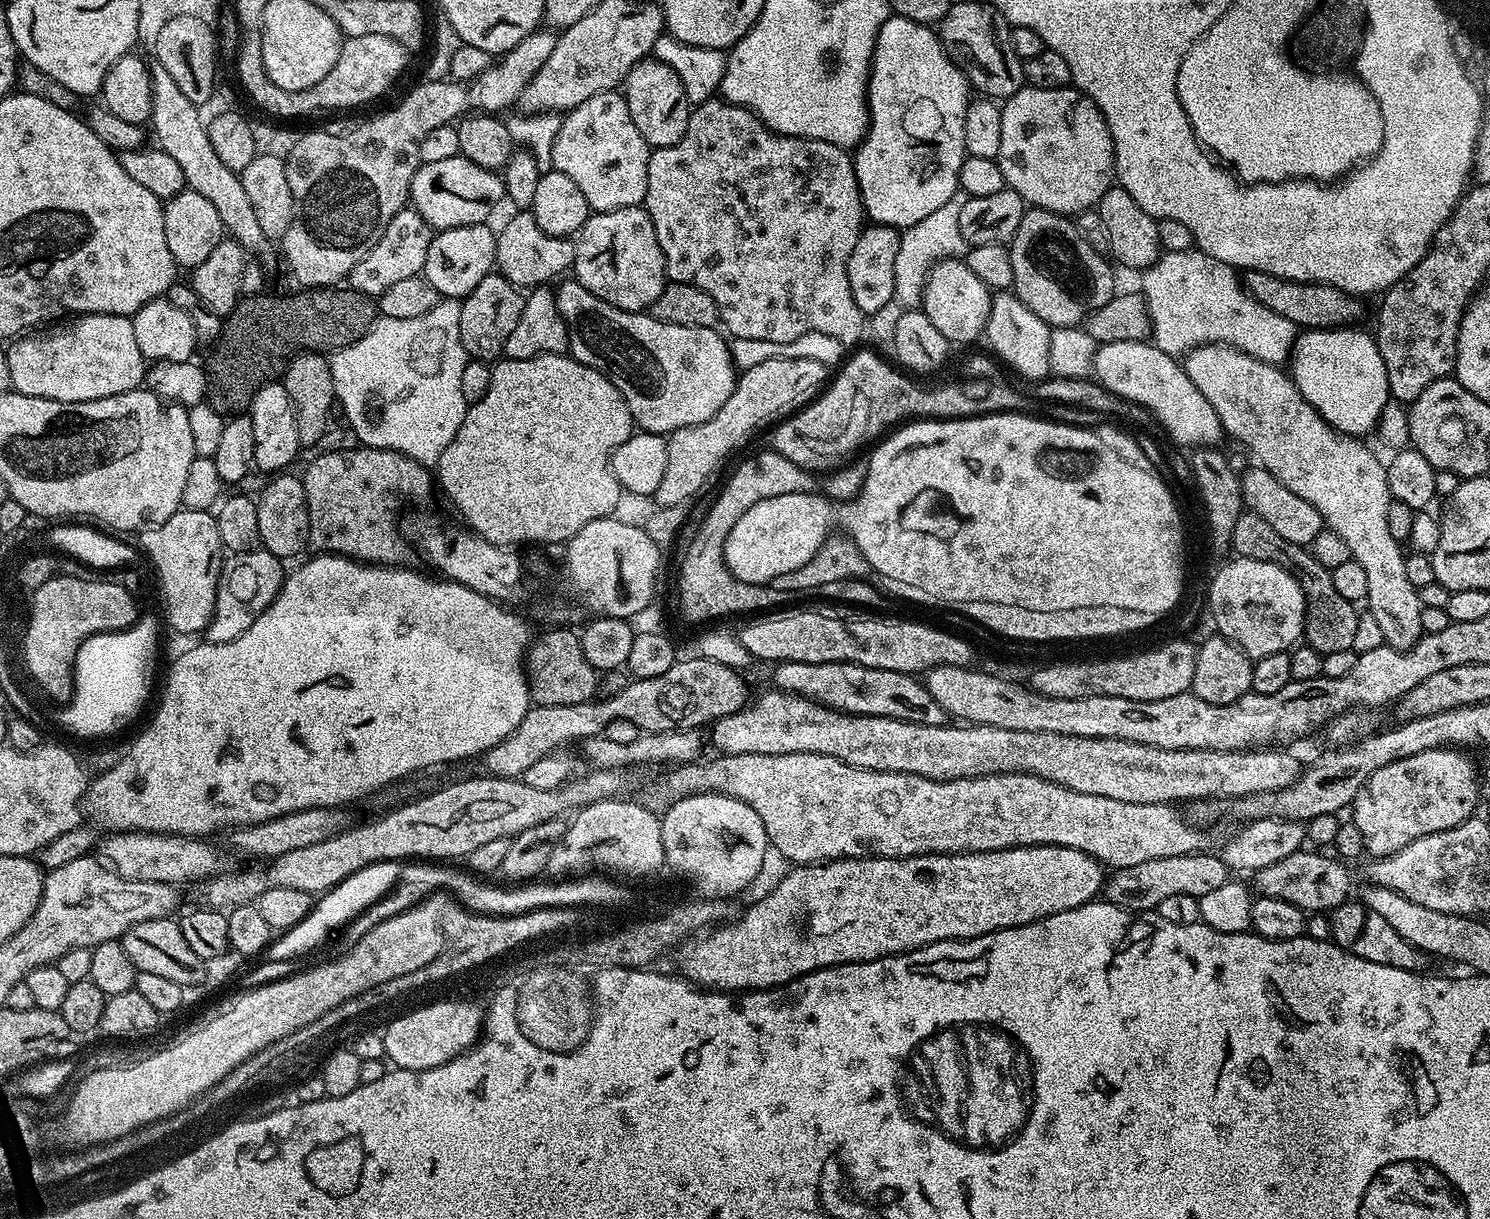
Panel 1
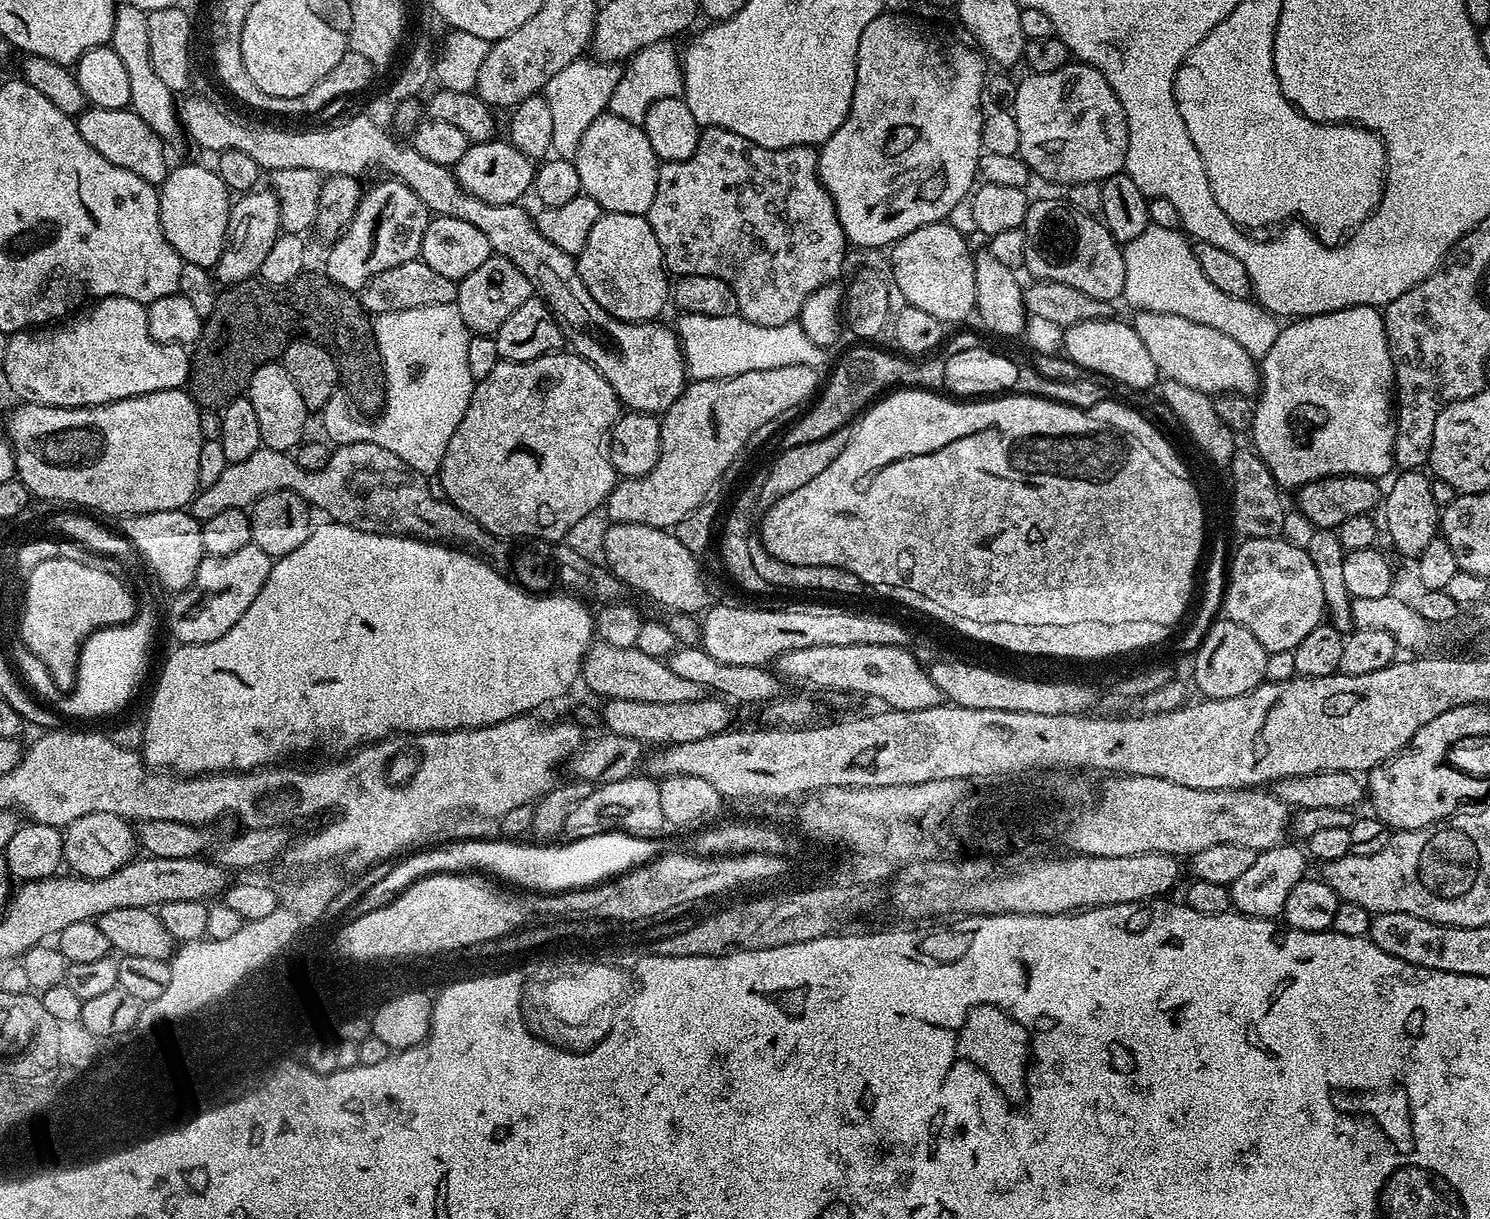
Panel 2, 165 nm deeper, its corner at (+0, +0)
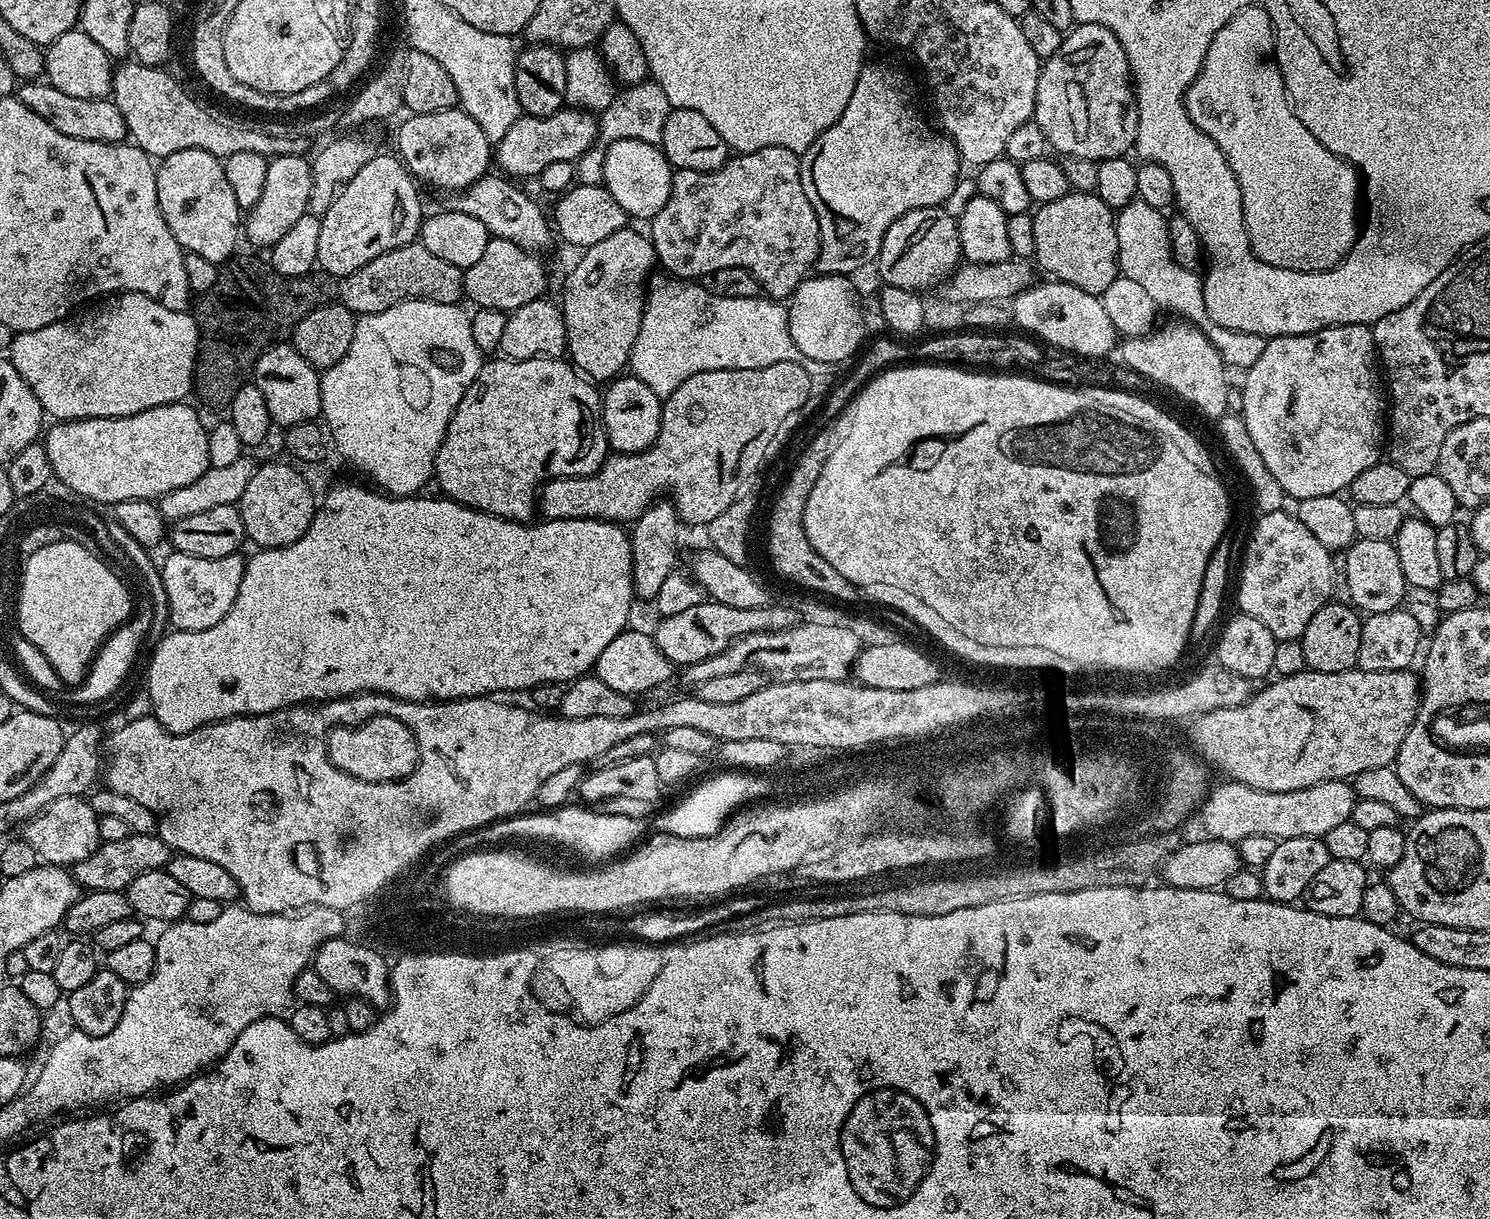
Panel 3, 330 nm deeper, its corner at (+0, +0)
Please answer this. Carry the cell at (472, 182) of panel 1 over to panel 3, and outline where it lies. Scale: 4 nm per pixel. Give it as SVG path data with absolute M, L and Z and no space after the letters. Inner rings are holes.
M565 106L549 116L525 116L521 114L510 127L510 130L503 135L502 140L494 144L494 160L497 165L500 163L501 169L499 168L499 171L509 177L532 176L532 178L536 178L539 177L542 170L546 170L546 166L550 166L553 162L566 162L567 160L575 162L579 160L581 156L585 156L589 152L597 140L598 120L591 111Z

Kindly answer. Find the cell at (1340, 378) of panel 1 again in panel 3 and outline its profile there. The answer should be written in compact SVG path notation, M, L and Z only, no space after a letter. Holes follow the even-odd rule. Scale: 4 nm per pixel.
M1335 324L1310 334L1297 336L1274 336L1268 340L1266 350L1258 357L1258 362L1243 373L1244 376L1244 409L1242 415L1246 422L1246 430L1250 430L1250 439L1254 441L1254 450L1262 454L1262 462L1266 462L1266 470L1278 478L1281 493L1290 495L1296 502L1316 502L1322 496L1335 496L1343 493L1348 485L1362 474L1362 470L1370 470L1370 466L1381 463L1382 449L1386 444L1386 400L1380 397L1382 392L1382 372L1378 367L1376 343L1372 330L1366 324Z

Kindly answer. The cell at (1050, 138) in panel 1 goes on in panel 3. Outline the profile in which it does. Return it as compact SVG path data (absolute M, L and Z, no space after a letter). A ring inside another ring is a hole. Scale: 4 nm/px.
M1076 24L1065 35L1062 46L1058 46L1058 54L1043 61L1038 78L1034 119L1038 126L1042 126L1042 134L1046 134L1049 145L1053 149L1057 148L1060 156L1077 156L1099 162L1128 156L1133 151L1138 134L1136 94L1130 83L1126 50L1122 50L1122 42L1118 42L1118 38L1114 38L1106 26Z

